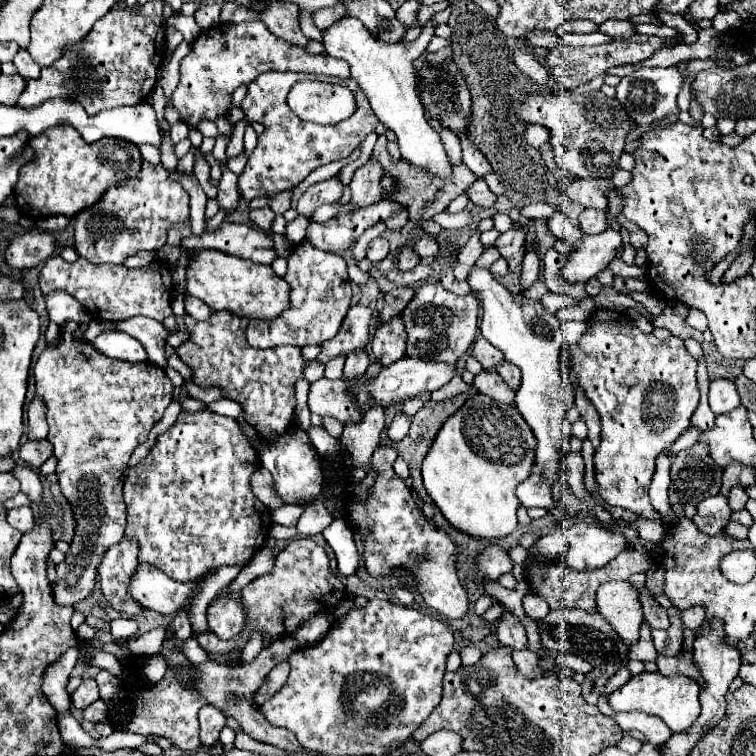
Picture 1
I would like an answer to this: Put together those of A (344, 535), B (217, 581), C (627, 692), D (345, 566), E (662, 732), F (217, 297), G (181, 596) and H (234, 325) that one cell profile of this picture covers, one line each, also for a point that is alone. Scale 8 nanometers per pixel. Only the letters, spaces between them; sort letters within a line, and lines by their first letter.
A D
B G
C
E
F
H

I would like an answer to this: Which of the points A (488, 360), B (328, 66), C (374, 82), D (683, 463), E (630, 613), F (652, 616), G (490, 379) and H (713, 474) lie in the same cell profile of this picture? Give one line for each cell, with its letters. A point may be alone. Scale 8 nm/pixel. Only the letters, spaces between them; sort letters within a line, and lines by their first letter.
A
B
C
D H
E
F
G

